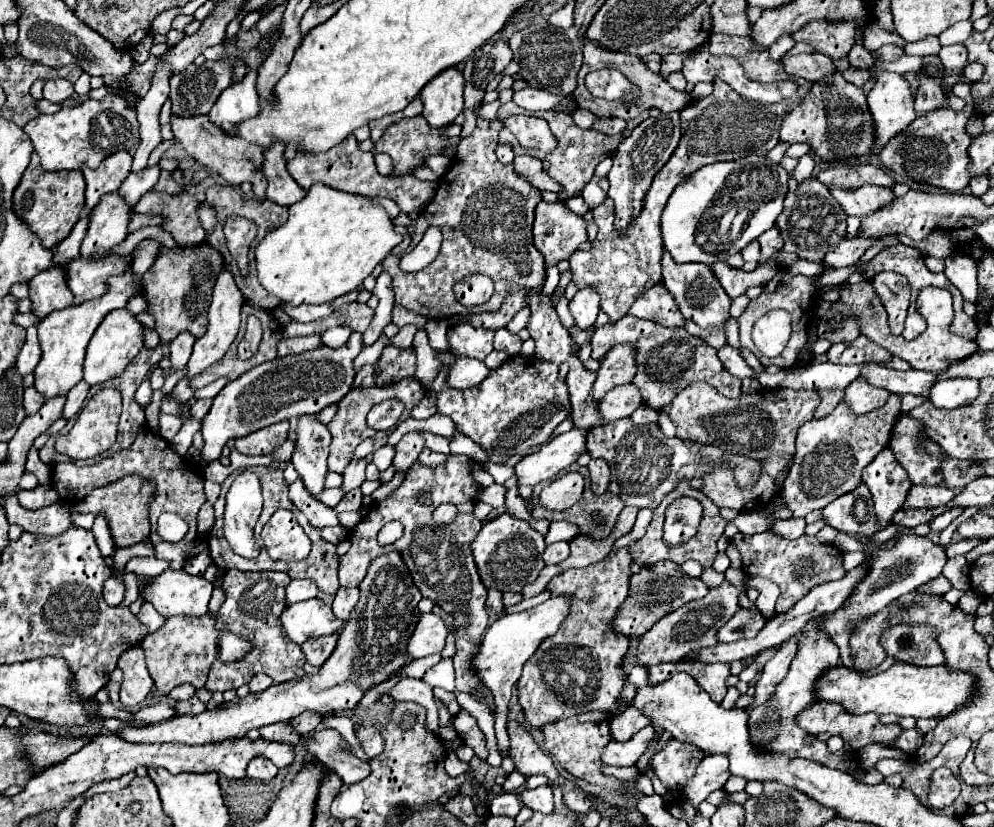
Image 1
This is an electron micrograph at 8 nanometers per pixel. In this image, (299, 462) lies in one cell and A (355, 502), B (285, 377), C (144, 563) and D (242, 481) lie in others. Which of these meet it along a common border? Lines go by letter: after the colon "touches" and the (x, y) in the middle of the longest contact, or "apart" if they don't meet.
A: apart
B: touches (308, 413)
C: apart
D: apart

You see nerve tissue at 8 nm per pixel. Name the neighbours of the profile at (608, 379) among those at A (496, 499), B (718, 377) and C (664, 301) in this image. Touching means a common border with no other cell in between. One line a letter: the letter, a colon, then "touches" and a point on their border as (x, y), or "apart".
A: apart
B: touches (634, 356)
C: apart

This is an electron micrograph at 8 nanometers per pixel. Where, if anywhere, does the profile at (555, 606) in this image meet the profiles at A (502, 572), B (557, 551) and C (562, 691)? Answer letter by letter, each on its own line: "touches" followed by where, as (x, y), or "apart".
A: apart
B: apart
C: touches (549, 636)

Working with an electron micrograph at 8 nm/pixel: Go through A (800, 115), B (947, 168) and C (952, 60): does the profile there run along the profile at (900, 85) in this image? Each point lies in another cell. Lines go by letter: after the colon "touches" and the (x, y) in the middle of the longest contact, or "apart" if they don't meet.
A: touches (873, 123)
B: touches (895, 133)
C: apart

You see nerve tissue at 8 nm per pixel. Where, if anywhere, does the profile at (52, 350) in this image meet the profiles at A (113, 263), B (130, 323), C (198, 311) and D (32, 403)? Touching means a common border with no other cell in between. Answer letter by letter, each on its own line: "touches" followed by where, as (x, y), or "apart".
A: touches (106, 290)
B: touches (93, 335)
C: touches (140, 285)
D: touches (38, 393)

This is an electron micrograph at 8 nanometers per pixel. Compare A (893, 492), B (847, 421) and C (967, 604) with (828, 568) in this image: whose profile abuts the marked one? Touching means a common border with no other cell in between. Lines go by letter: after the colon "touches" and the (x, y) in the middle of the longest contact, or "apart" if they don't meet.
A: apart
B: touches (753, 533)
C: apart

